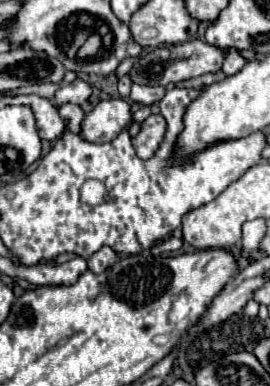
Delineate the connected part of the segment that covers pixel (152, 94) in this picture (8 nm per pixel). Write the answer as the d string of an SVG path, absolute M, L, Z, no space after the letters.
M136 83L133 84L130 92L130 99L133 102L147 106L159 102L161 96L163 96L163 88L153 88L153 86Z

